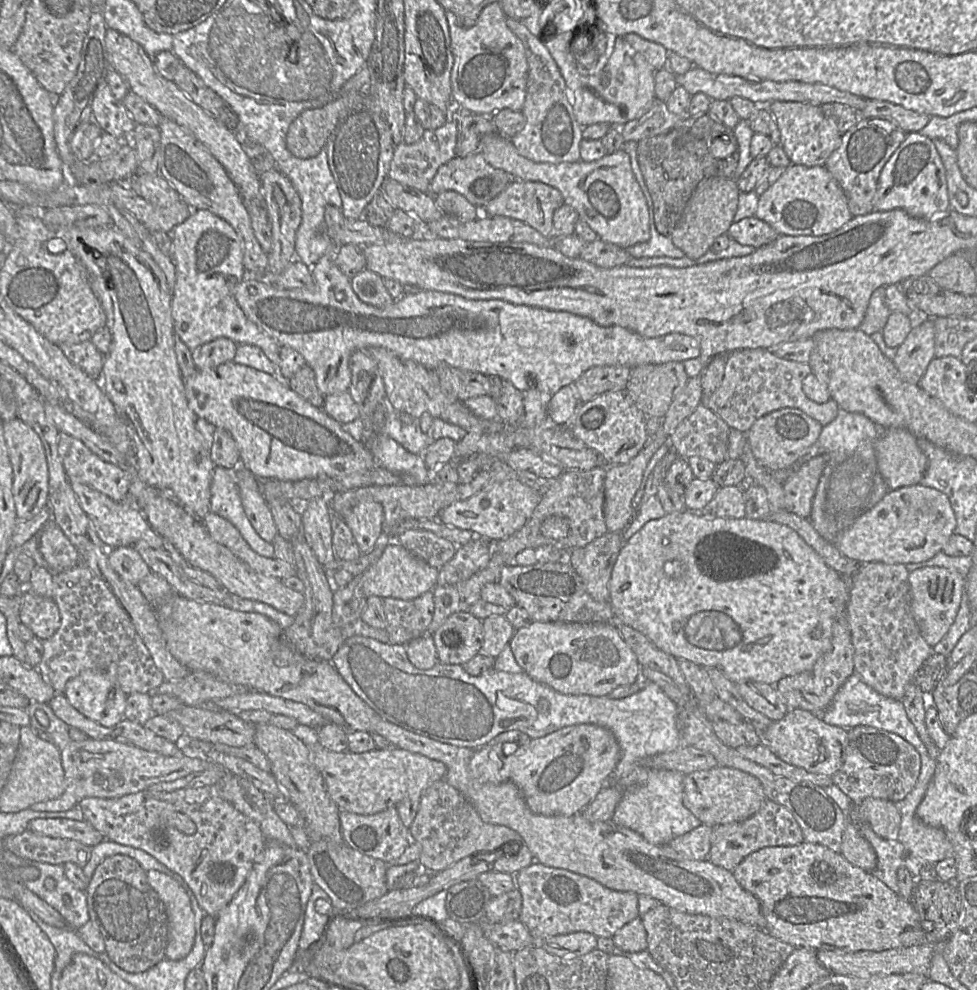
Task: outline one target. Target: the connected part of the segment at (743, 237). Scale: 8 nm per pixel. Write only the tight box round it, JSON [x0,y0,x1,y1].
[728,215,780,249]

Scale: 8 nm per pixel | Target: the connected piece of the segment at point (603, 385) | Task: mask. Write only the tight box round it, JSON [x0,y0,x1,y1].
[574,366,633,403]

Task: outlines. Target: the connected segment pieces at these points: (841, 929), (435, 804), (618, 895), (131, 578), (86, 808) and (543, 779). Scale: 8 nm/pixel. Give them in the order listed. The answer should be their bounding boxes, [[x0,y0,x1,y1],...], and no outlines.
[[733,842,925,951],[409,779,523,873],[515,860,639,943],[108,546,151,585],[78,784,266,918],[469,724,619,817]]

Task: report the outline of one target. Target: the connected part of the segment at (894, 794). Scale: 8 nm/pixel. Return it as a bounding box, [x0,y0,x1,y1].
[832,726,921,805]

